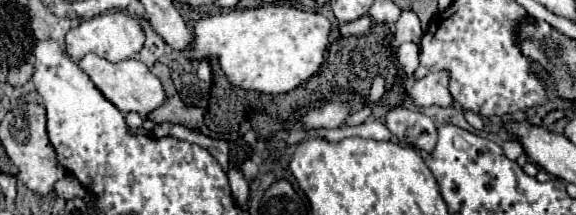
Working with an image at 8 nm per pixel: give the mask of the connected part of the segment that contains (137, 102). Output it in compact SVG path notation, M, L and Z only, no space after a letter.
M88 53L80 59L78 67L92 79L92 83L104 95L104 99L108 99L122 113L136 111L140 115L146 115L164 103L164 89L162 89L160 79L154 77L150 73L150 69L138 59L126 59L120 63L110 63L106 59L98 57L96 53Z

